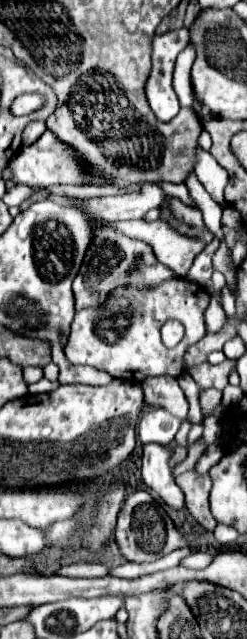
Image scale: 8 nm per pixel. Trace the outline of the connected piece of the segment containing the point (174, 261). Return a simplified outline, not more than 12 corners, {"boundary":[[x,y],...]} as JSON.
{"boundary":[[108,222],[154,248],[158,260],[186,276],[204,242],[166,222]]}

